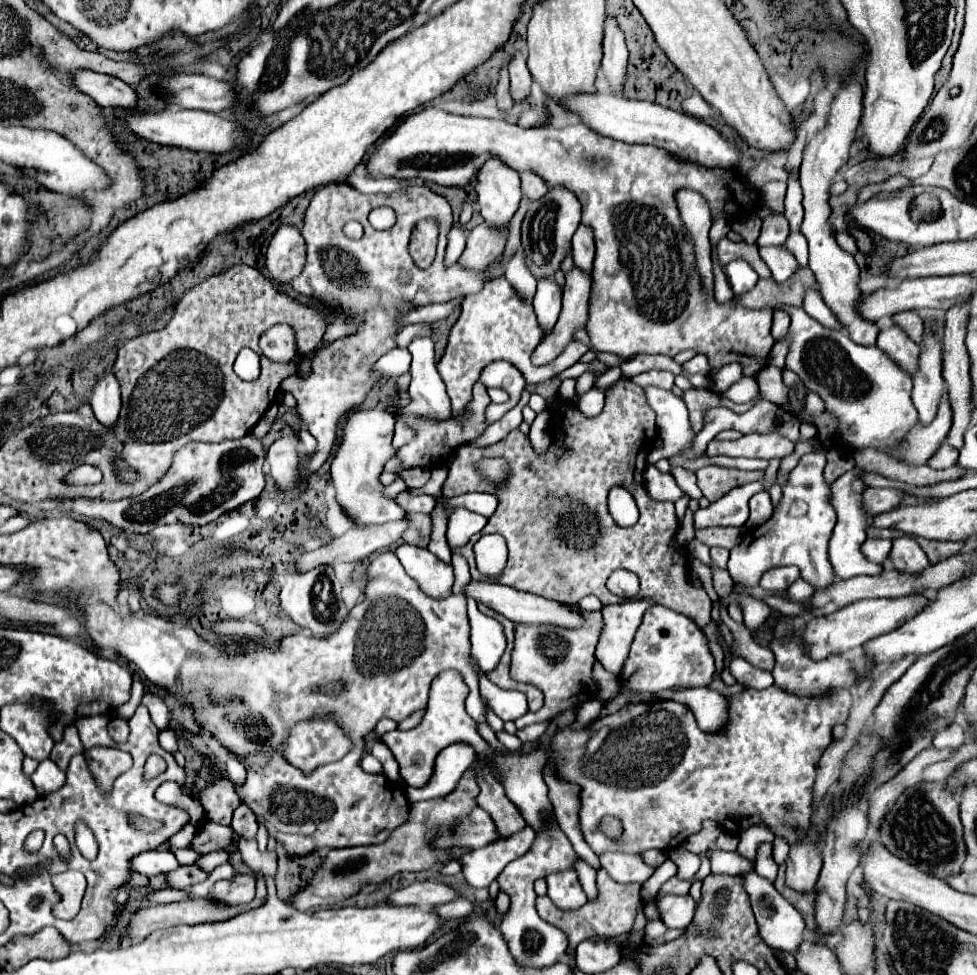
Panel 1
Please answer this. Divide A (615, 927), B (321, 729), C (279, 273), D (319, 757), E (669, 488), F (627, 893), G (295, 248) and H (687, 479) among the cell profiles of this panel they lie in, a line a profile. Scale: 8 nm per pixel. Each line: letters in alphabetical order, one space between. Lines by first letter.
A F
B D
C G
E
H

